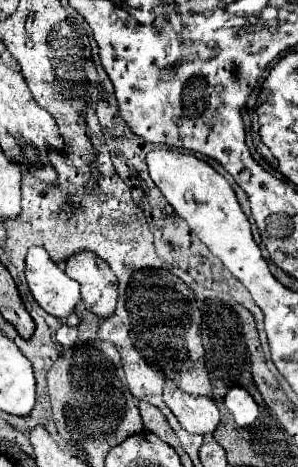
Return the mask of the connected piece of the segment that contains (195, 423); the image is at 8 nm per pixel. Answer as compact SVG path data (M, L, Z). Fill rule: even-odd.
M167 380L163 386L163 400L179 424L191 434L213 434L219 424L219 410L211 396L187 394Z

